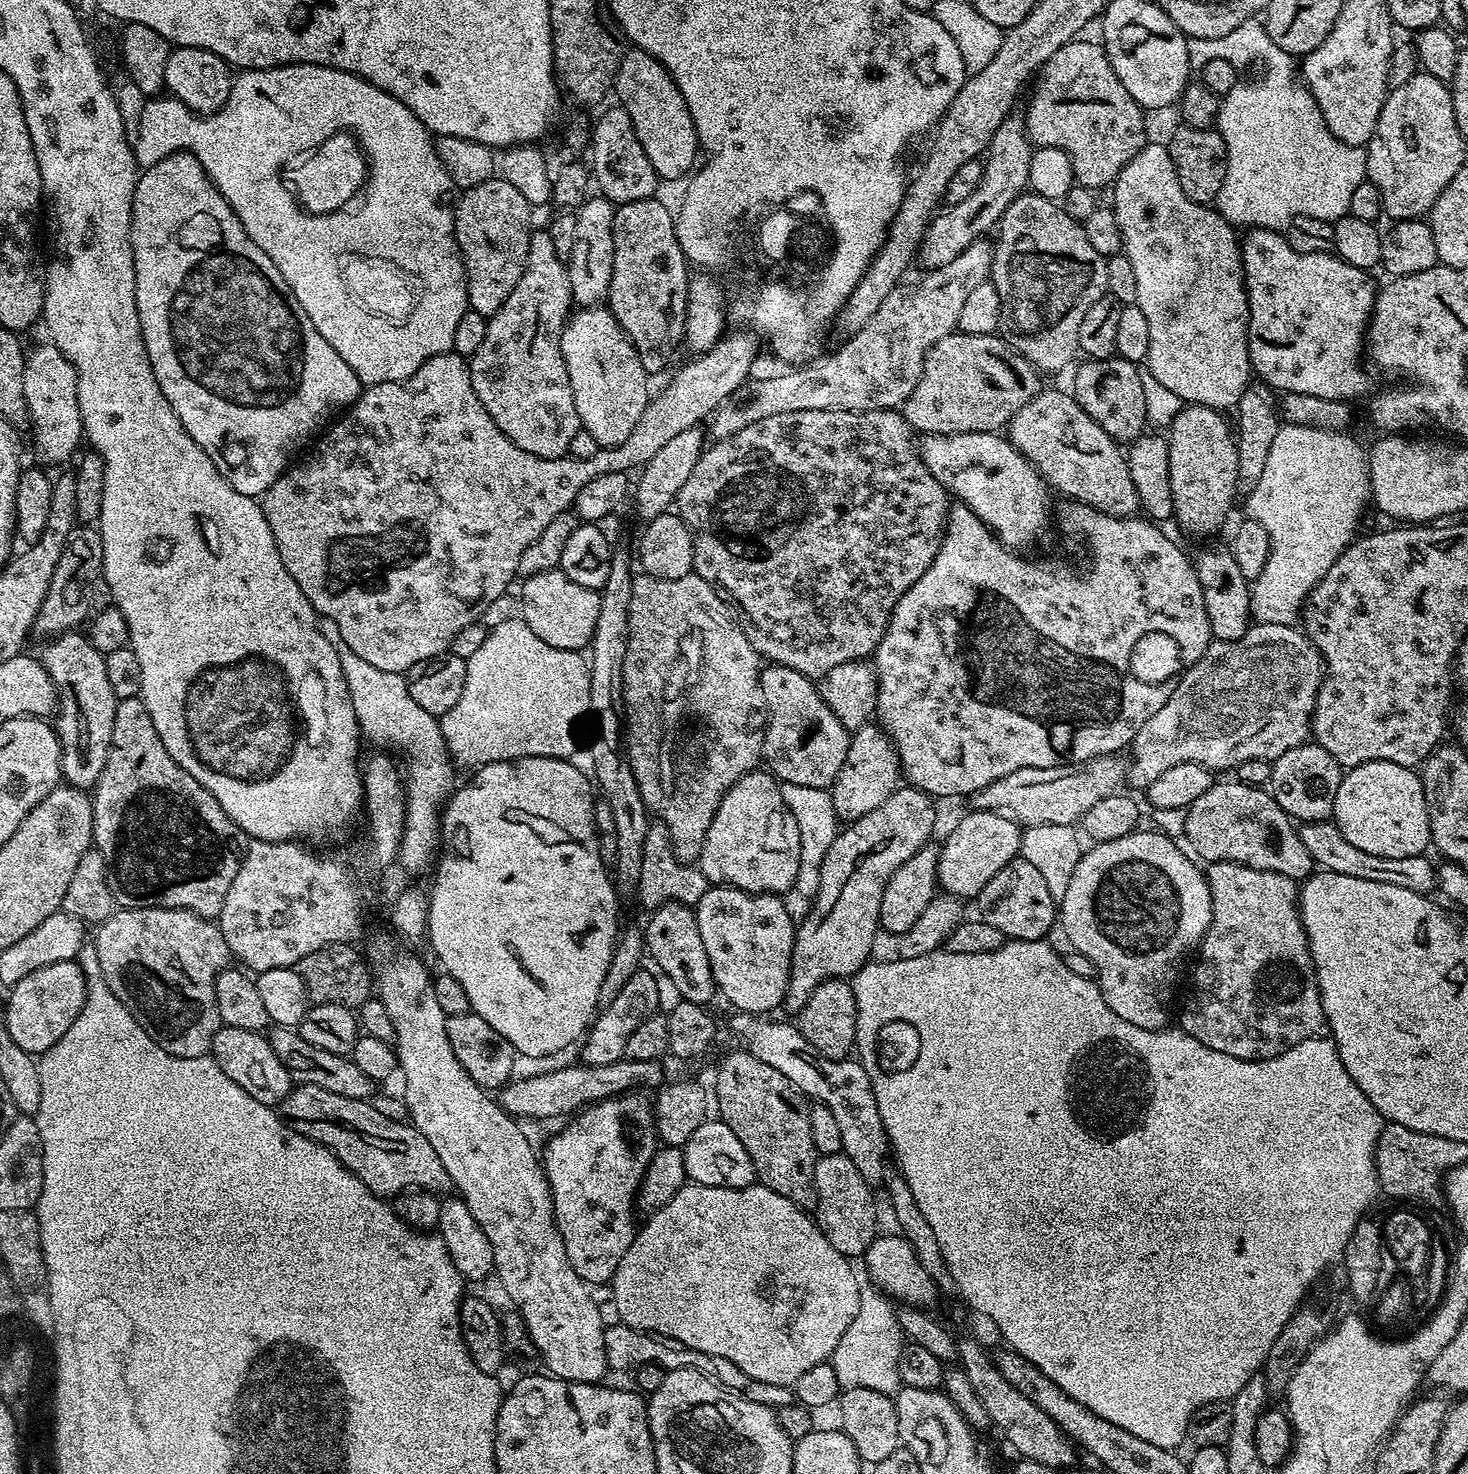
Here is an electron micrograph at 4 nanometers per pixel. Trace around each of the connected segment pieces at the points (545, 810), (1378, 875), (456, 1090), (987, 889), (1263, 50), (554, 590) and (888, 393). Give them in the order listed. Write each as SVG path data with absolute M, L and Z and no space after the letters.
M527 756L521 760L503 760L502 762L494 762L493 764L483 764L481 768L475 769L471 773L472 781L455 789L451 793L450 799L443 805L442 819L440 821L440 839L442 841L443 851L448 853L439 857L436 868L436 881L430 887L430 895L428 897L428 935L427 943L432 943L432 948L436 951L436 956L440 959L440 964L447 975L458 978L458 983L462 985L462 990L466 990L466 998L470 998L470 1006L472 1011L480 1016L486 1022L490 1022L490 1026L494 1026L494 1030L502 1038L506 1038L516 1049L521 1057L524 1056L552 1056L555 1052L560 1052L563 1048L568 1048L572 1043L579 1041L585 1035L594 1015L597 1013L596 1003L598 1002L598 992L601 989L603 979L606 976L607 968L610 966L613 948L617 942L618 927L616 928L616 896L618 897L618 889L614 883L613 877L604 869L604 860L600 857L600 852L592 843L596 840L596 824L592 821L592 792L594 796L594 788L591 783L588 784L584 780L580 780L580 772L572 765L569 759L559 760L553 756Z
M1319 820L1313 824L1301 823L1298 831L1302 838L1302 846L1310 854L1313 865L1325 872L1346 874L1346 878L1366 878L1366 882L1386 882L1386 886L1402 886L1402 890L1431 893L1437 887L1437 867L1428 861L1427 855L1411 856L1410 858L1378 858L1374 854L1366 854L1366 850L1358 850L1335 826L1327 820Z
M384 940L380 944L380 949L376 952L376 964L374 960L374 992L382 1002L382 1006L386 1006L387 1013L394 1022L394 1030L396 1038L394 1047L396 1049L396 1058L398 1061L398 1072L402 1077L404 1075L404 1092L402 1099L407 1108L407 1119L412 1127L417 1128L426 1138L426 1142L430 1142L430 1146L434 1146L434 1154L438 1154L438 1158L442 1158L442 1166L446 1166L446 1174L452 1180L452 1188L458 1193L461 1200L464 1200L466 1206L470 1210L470 1214L474 1216L475 1222L485 1232L486 1238L490 1240L493 1247L493 1262L495 1264L495 1275L499 1276L502 1285L506 1286L506 1291L510 1294L513 1305L518 1309L520 1316L526 1322L526 1326L530 1330L530 1338L536 1344L536 1350L539 1359L544 1360L544 1364L549 1373L555 1376L557 1380L573 1380L574 1382L582 1382L583 1384L594 1384L603 1381L606 1373L606 1363L604 1355L604 1332L606 1329L606 1321L600 1317L600 1308L592 1301L592 1296L584 1281L578 1278L578 1274L570 1266L570 1262L566 1258L566 1246L562 1242L562 1234L556 1225L556 1216L552 1212L552 1187L549 1186L548 1180L544 1177L544 1169L541 1161L538 1159L538 1152L532 1149L530 1141L524 1137L524 1132L519 1128L521 1125L517 1123L513 1117L509 1116L495 1099L492 1100L485 1089L479 1088L474 1082L474 1078L470 1078L470 1074L466 1074L466 1070L462 1070L462 1062L458 1062L458 1058L454 1058L454 1046L450 1046L450 1038L446 1034L446 1026L448 1021L438 1002L434 999L432 993L432 980L428 976L428 968L416 956L407 956L404 952L399 952L390 941Z
M1017 858L1002 866L990 882L975 897L974 904L978 911L979 919L984 920L995 929L1000 930L1004 937L1011 940L1041 940L1043 941L1051 930L1052 923L1058 920L1058 902L1050 898L1050 889L1046 881L1030 862Z
M1254 19L1242 22L1242 26L1226 34L1226 38L1188 41L1188 62L1193 69L1200 70L1211 59L1226 59L1237 66L1261 60L1265 68L1257 84L1240 82L1220 101L1220 115L1216 118L1215 127L1226 142L1228 165L1222 190L1218 190L1214 201L1216 211L1233 226L1244 224L1273 230L1291 224L1295 216L1335 222L1341 216L1349 215L1350 198L1354 198L1354 190L1358 190L1368 175L1368 153L1363 147L1338 139L1328 127L1316 99L1298 79L1298 64L1292 55L1276 45L1267 27L1259 19Z
M559 570L529 576L523 584L522 618L530 630L542 638L542 642L571 652L580 652L591 645L600 609L600 592L597 589L578 586L578 582L570 582L570 578L566 578L566 574Z
M987 239L975 240L972 245L958 258L941 268L925 271L924 277L913 288L897 286L878 306L878 314L870 318L870 322L858 334L847 337L844 344L833 356L825 360L813 359L803 366L796 366L793 372L784 372L781 376L772 376L769 380L747 381L742 396L748 398L756 396L756 400L749 400L748 404L740 404L740 408L756 408L756 416L768 418L770 414L780 411L793 412L794 410L846 410L847 412L882 412L899 409L910 398L914 386L918 386L918 378L922 374L922 366L926 354L938 342L938 338L946 338L950 333L957 331L958 313L966 303L966 298L974 286L985 283L992 270L993 245L987 244Z

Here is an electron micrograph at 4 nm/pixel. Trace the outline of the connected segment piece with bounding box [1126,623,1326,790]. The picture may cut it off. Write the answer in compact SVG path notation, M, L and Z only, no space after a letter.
M1253 623L1242 638L1216 640L1209 644L1203 658L1187 671L1184 677L1176 680L1176 689L1174 694L1170 694L1166 706L1162 706L1162 710L1158 710L1158 714L1154 714L1154 718L1150 718L1132 739L1132 760L1130 756L1126 768L1129 785L1132 783L1140 790L1147 789L1154 778L1166 774L1172 766L1182 766L1184 762L1194 762L1213 770L1234 770L1242 762L1251 760L1271 762L1309 739L1312 711L1326 669L1320 651L1299 627Z

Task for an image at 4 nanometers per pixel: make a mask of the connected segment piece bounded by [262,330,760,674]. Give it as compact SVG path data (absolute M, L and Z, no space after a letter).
M752 330L742 333L741 336L725 335L715 348L692 358L696 360L690 361L689 364L682 365L673 374L672 381L657 396L655 393L649 399L646 410L638 426L634 426L630 438L626 438L626 442L622 442L616 448L601 446L598 454L594 454L594 458L589 460L576 460L569 455L559 456L556 460L547 460L514 446L514 442L510 442L510 438L506 438L506 434L498 430L494 418L486 414L486 406L478 402L478 394L474 394L474 386L470 382L468 360L454 351L431 356L410 378L367 385L361 391L355 404L347 409L348 417L340 421L337 419L315 441L316 449L301 464L293 463L270 485L267 492L263 493L264 517L274 534L278 554L286 570L290 570L290 578L298 582L302 594L306 594L314 610L323 619L336 623L338 634L342 634L342 642L346 642L346 646L350 646L350 650L354 650L358 658L365 659L372 666L378 666L378 670L407 673L408 668L414 666L414 662L422 662L426 658L437 656L440 652L449 651L454 634L458 634L458 630L462 630L465 623L464 619L467 616L464 615L475 606L483 594L484 597L481 600L484 604L489 604L494 602L494 598L505 595L509 591L508 583L516 576L518 558L522 558L526 546L530 546L530 542L534 542L534 538L538 538L538 534L542 534L542 530L546 530L546 526L550 526L550 522L554 522L558 514L569 511L575 505L578 490L582 490L586 482L592 482L594 478L598 478L598 474L631 473L632 468L642 469L654 458L654 454L666 445L666 442L682 434L682 430L690 430L701 425L705 417L706 420L721 405L735 397L753 375L752 367L755 366L756 355L760 352L760 344L756 339L758 339L757 333Z

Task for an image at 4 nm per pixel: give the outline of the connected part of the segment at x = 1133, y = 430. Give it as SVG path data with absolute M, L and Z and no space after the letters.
M1111 355L1106 360L1091 358L1076 372L1076 401L1121 445L1131 445L1133 440L1145 435L1148 415L1146 414L1146 394L1142 390L1142 372L1137 365L1123 360L1118 355Z

